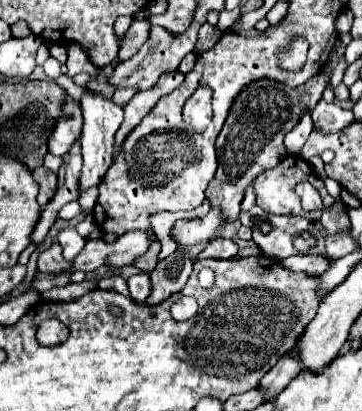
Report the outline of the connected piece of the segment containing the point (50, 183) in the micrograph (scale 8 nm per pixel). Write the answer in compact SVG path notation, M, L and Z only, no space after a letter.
M44 166L36 168L32 174L34 174L34 180L40 184L38 204L40 204L40 206L46 206L46 204L54 198L54 194L56 194L58 178L56 178L56 174L54 174L52 170L48 170L48 168L44 168Z

